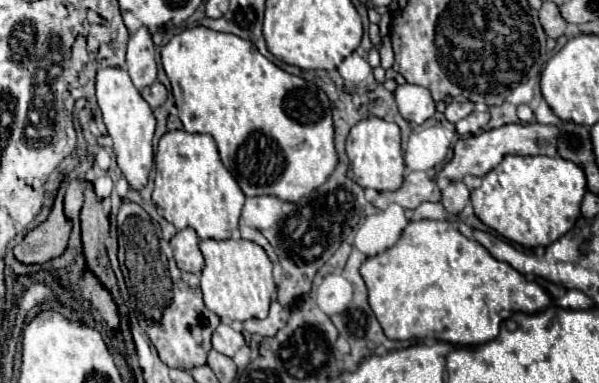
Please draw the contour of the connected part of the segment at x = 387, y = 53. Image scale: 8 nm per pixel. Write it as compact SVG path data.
M385 35L381 45L379 45L379 53L381 53L381 67L389 69L393 65L393 49L391 49L391 37Z

